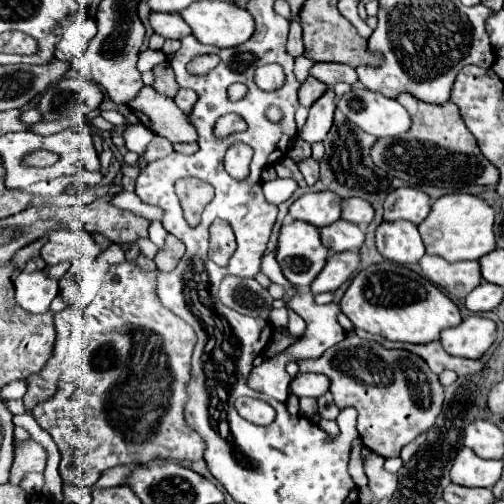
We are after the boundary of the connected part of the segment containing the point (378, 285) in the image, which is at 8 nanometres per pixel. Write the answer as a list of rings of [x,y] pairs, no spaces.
[[[390,261],[362,269],[344,293],[340,309],[356,329],[364,329],[372,335],[382,335],[388,341],[408,343],[434,341],[440,337],[440,331],[462,321],[458,307],[438,287],[408,267]]]

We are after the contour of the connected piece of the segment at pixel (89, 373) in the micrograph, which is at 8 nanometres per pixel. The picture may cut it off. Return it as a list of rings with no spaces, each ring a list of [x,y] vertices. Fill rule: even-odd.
[[[84,233],[82,237],[90,237],[90,245],[82,245],[82,249],[92,255],[91,278],[79,281],[79,300],[74,302],[74,306],[54,314],[56,340],[50,359],[58,357],[58,389],[50,399],[40,401],[32,409],[36,423],[52,435],[60,449],[62,481],[92,487],[104,469],[124,463],[146,465],[156,459],[200,461],[204,441],[198,433],[188,429],[184,421],[186,381],[190,377],[190,357],[196,343],[192,327],[160,305],[154,271],[142,271],[126,261],[112,267],[108,275],[98,275],[94,261],[100,257],[100,247],[90,233]],[[88,293],[94,295],[86,303],[82,295]]]

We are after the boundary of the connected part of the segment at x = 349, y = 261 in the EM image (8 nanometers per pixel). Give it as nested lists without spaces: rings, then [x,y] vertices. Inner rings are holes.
[[[358,251],[348,253],[330,253],[326,259],[324,269],[318,273],[318,277],[312,281],[310,291],[314,295],[318,293],[332,293],[336,291],[346,279],[352,279],[358,271],[360,255]]]

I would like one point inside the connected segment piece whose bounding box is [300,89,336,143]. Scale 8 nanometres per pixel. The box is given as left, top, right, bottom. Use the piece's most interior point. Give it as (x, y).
(321, 115)

